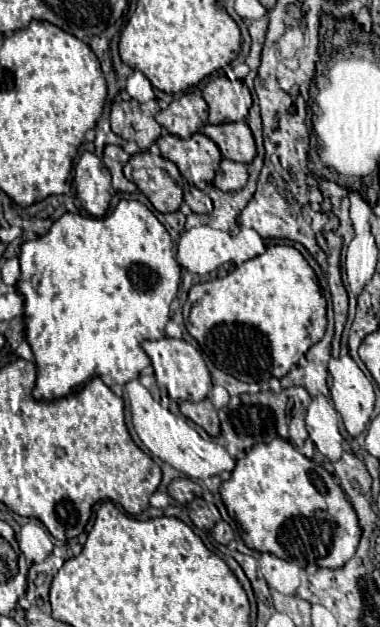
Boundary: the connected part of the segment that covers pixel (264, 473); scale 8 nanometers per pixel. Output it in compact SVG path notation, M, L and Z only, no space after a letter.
M276 437L270 443L254 445L246 457L238 459L232 477L222 481L220 495L228 515L242 527L242 539L246 547L260 553L272 553L300 567L316 565L324 569L340 569L340 565L346 565L346 561L352 559L352 553L360 541L360 523L356 511L352 509L352 503L334 475L328 473L320 463L304 457L290 441L282 437Z

